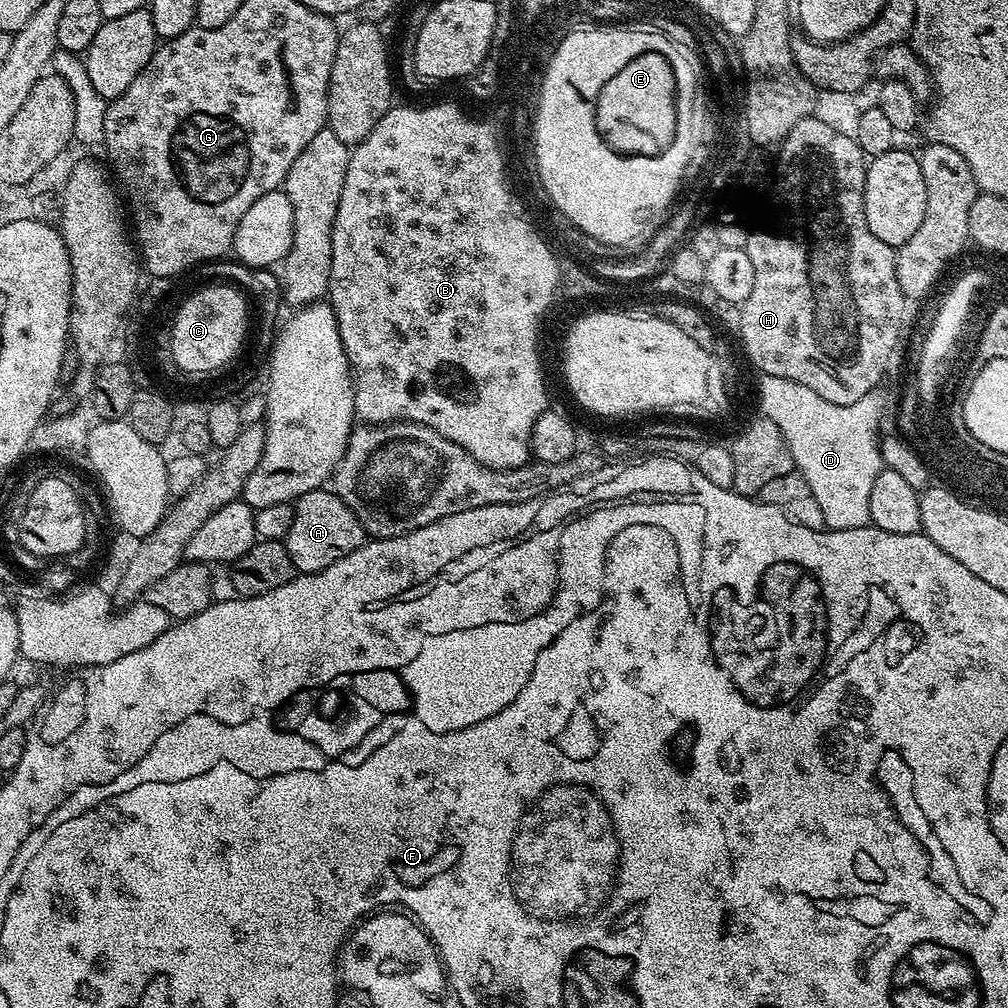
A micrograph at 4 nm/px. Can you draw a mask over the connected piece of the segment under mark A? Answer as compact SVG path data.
M323 487L302 494L294 502L294 522L290 522L290 534L283 542L297 573L307 574L326 570L326 566L334 566L338 558L346 558L346 554L361 548L366 542L366 533L362 522L358 522L354 510L350 510L350 506L346 506L346 502L342 502L342 498L338 498L335 492Z

